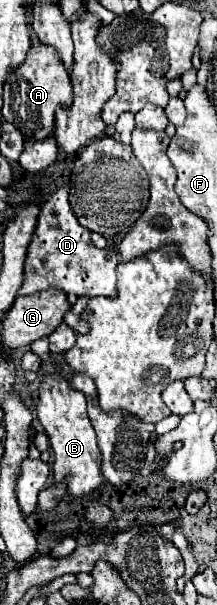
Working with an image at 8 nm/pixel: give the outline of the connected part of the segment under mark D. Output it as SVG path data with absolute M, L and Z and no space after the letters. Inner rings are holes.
M58 188L42 206L34 238L24 264L24 284L20 294L34 294L46 288L60 288L78 296L116 296L116 250L98 250L90 242L90 230L82 228L70 208L68 188Z

